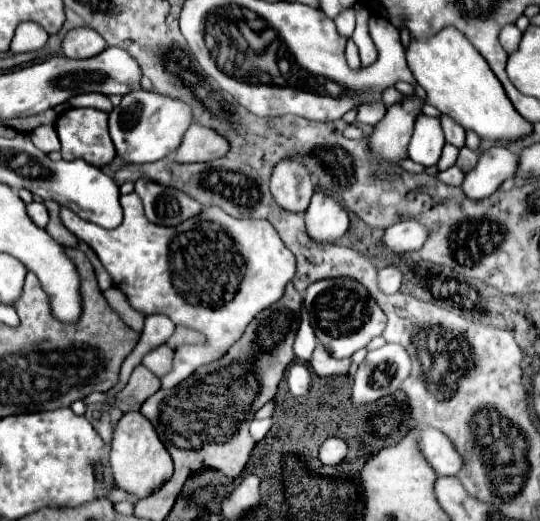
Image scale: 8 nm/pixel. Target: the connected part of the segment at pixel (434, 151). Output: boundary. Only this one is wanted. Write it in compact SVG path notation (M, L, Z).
M421 113L417 117L415 131L407 147L409 159L413 159L415 163L421 163L423 167L437 165L443 145L445 145L445 137L443 137L439 119L433 119Z

